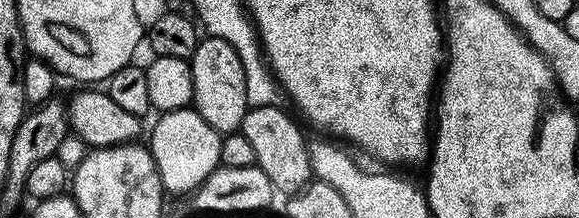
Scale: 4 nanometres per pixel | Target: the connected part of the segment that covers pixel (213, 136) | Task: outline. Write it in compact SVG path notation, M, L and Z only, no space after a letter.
M194 108L162 114L151 135L149 148L160 169L166 192L173 198L192 196L222 166L222 134Z

